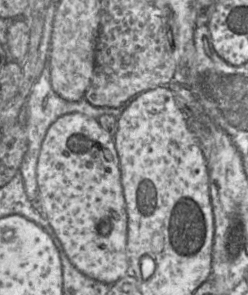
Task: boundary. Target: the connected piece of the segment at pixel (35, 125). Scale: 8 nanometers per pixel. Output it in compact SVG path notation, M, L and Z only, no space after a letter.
M47 60L45 62L44 70L41 76L34 84L28 96L26 106L22 107L18 117L18 122L25 127L28 137L28 149L25 153L19 171L23 177L25 192L30 202L31 200L35 199L36 195L38 195L39 192L37 183L37 164L41 147L48 129L58 118L70 113L82 113L94 119L98 119L101 115L104 114L113 115L118 119L125 108L126 107L97 107L92 105L85 97L76 102L71 102L63 99L54 91L52 87L50 61Z

